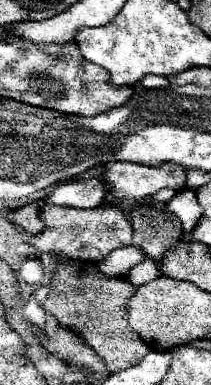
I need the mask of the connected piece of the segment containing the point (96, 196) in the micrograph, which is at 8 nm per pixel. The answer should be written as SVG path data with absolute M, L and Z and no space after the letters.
M98 177L86 179L86 181L68 181L56 185L46 201L50 205L60 207L74 207L74 209L92 209L98 207L100 201L104 201L104 187Z

